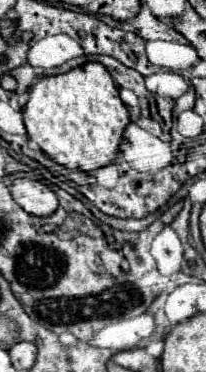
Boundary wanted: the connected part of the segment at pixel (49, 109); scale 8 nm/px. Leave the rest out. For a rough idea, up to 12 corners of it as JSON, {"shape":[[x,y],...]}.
{"shape":[[101,63],[41,77],[27,135],[69,169],[115,161],[129,109]]}

